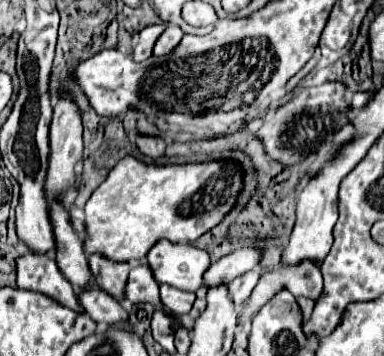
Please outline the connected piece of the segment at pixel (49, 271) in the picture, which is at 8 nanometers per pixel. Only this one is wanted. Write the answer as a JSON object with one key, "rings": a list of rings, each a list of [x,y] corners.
{"rings":[[[23,254],[17,258],[17,286],[49,294],[67,308],[81,310],[75,290],[67,278],[63,278],[55,260],[49,254]]]}

